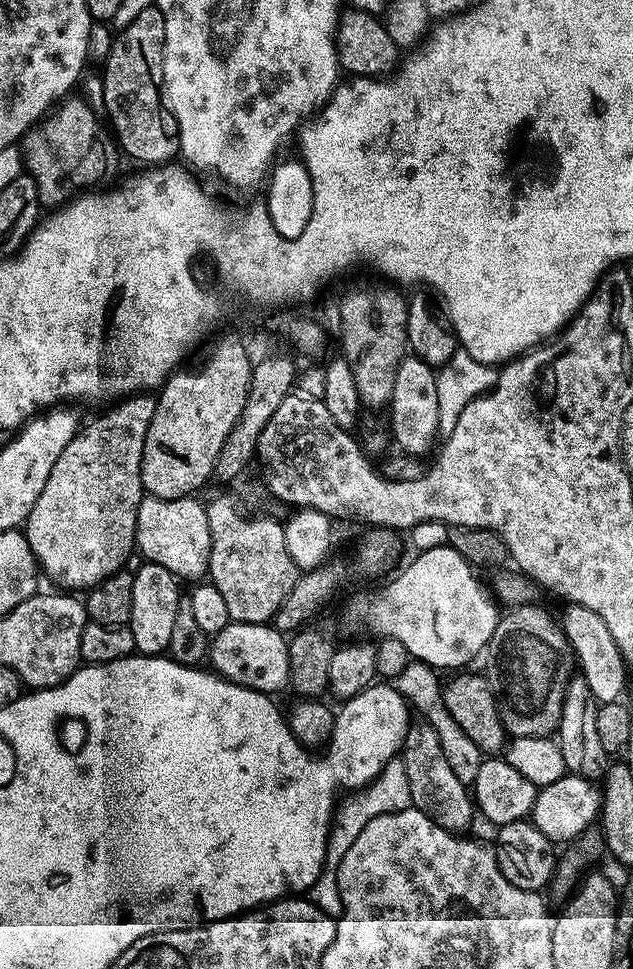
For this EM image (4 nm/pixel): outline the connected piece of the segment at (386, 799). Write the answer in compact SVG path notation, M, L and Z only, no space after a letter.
M400 758L389 762L371 784L365 784L363 788L348 794L341 804L339 801L328 833L328 849L324 859L324 868L310 889L312 903L317 904L326 915L333 918L339 917L340 911L344 907L338 890L336 871L340 869L340 863L346 850L350 850L350 846L354 846L354 838L358 838L358 834L362 834L362 826L366 826L366 822L374 822L374 818L378 818L382 814L401 812L411 807L413 807L413 802L410 794L410 778L403 759Z

